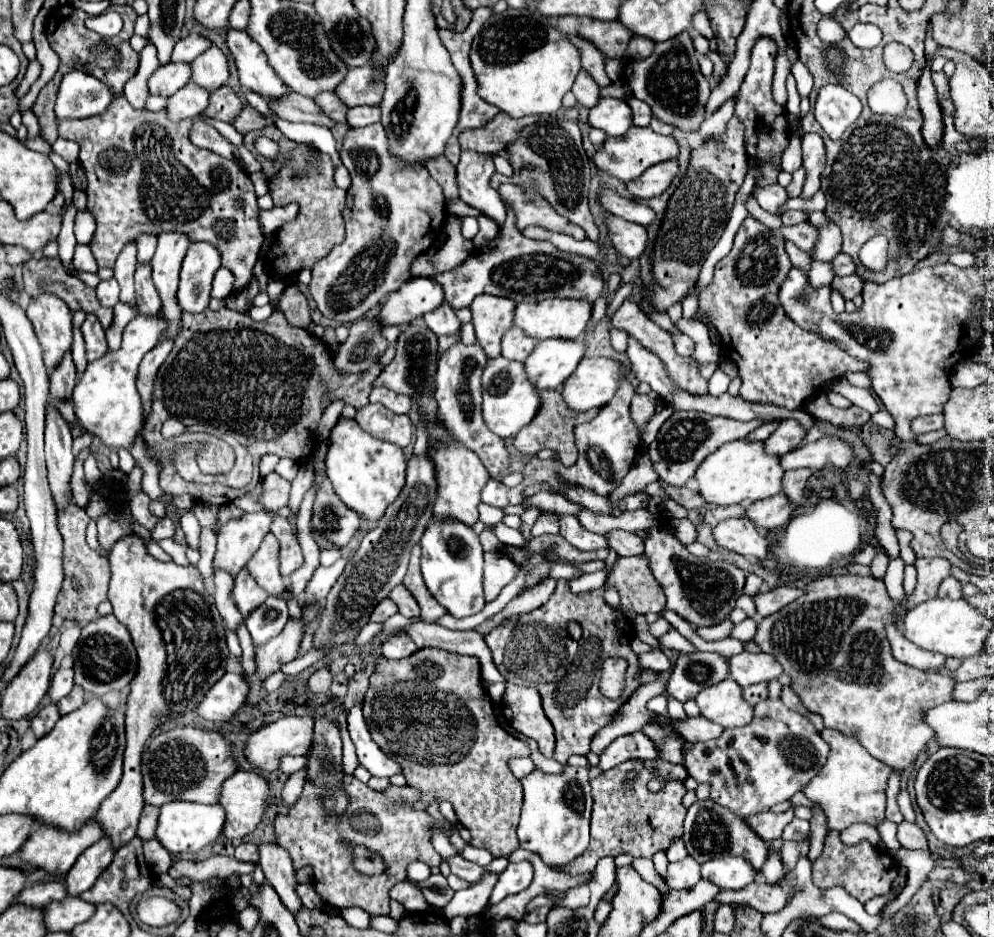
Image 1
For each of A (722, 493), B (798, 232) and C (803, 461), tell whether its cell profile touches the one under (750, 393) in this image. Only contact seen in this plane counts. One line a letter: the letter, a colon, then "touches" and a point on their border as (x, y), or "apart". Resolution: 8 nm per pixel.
A: apart
B: touches (781, 235)
C: apart

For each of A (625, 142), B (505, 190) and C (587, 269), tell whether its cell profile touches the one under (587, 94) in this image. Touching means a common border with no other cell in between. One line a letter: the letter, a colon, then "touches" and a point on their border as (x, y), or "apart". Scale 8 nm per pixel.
A: apart
B: apart
C: apart

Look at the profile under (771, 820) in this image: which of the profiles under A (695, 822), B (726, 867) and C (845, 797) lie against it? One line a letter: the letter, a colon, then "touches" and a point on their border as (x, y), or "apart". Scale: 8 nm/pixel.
A: touches (754, 832)
B: apart
C: apart

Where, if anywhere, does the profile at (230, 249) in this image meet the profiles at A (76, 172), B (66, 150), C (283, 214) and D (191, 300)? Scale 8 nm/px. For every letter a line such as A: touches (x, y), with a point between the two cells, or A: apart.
A: touches (85, 174)
B: touches (75, 141)
C: touches (258, 223)
D: touches (211, 245)

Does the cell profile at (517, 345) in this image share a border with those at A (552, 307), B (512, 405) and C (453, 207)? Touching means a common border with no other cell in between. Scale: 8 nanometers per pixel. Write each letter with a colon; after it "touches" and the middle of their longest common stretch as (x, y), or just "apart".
A: touches (524, 333)
B: touches (511, 359)
C: apart

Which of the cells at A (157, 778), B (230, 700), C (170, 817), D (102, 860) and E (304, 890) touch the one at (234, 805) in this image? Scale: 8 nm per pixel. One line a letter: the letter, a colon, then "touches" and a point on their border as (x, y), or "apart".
A: touches (221, 786)
B: apart
C: touches (224, 817)
D: apart
E: apart

